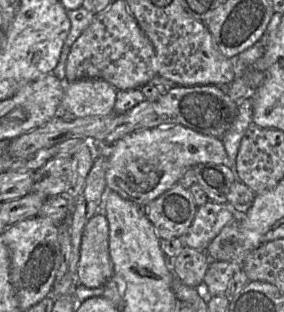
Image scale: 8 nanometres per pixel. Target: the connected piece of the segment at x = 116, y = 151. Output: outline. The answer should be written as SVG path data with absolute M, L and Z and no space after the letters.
M182 125L146 129L128 134L110 146L106 183L122 198L144 206L171 189L189 168L199 163L228 165L222 139Z

